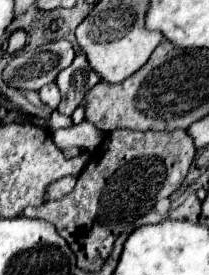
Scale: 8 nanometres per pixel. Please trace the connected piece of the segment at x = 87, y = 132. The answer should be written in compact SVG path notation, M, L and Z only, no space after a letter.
M80 122L76 126L70 126L70 128L62 128L62 130L56 130L52 132L52 140L56 142L56 146L60 150L64 150L66 146L78 146L86 152L94 152L102 140L102 132L90 124L90 122Z

